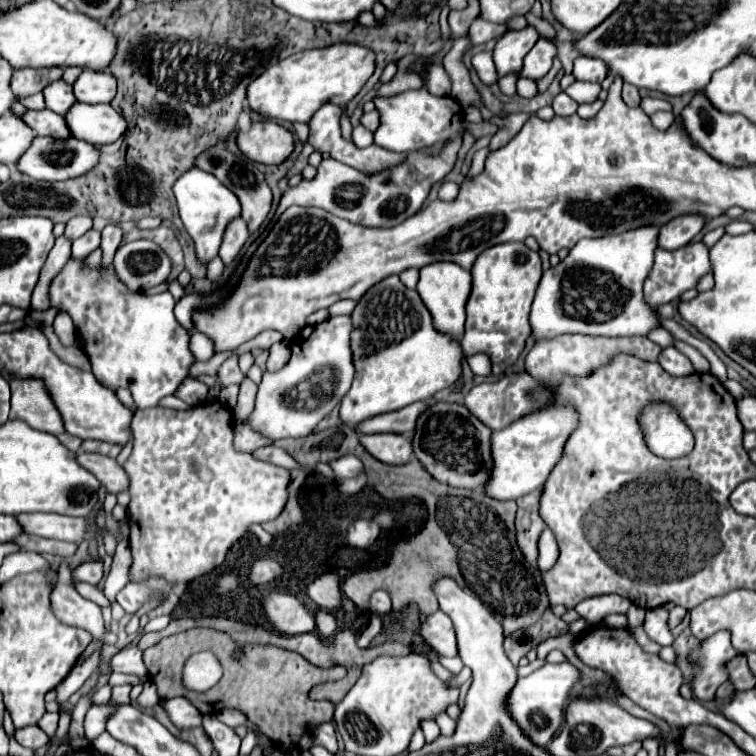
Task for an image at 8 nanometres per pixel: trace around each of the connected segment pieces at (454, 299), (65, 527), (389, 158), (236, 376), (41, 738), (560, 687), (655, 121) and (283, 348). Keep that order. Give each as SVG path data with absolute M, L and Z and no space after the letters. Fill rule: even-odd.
M434 263L420 269L418 293L428 307L436 331L460 341L464 337L464 323L466 323L466 301L472 291L472 275L464 271L456 263Z
M22 513L18 515L24 533L34 533L48 539L60 539L80 545L86 539L88 521L86 517L68 517L60 513Z
M332 103L322 105L322 107L318 109L318 113L316 113L316 115L312 117L312 121L310 121L310 137L308 137L308 143L310 143L312 147L316 147L318 151L322 151L322 153L330 153L330 157L334 157L336 161L342 161L342 163L346 163L346 165L350 165L350 167L354 167L354 169L358 169L358 171L362 171L362 173L368 173L368 175L374 175L374 173L378 173L378 171L396 167L396 165L400 165L400 163L406 161L408 155L404 155L404 153L394 153L394 151L386 151L386 149L382 149L382 147L378 147L378 145L370 145L368 149L372 149L374 155L368 155L368 149L358 149L356 145L348 143L348 141L342 137L340 117L342 117L342 107L332 105Z
M230 357L222 363L222 367L218 369L218 377L222 381L222 385L240 385L244 381L244 375L238 369L238 357Z
M30 725L30 727L16 729L14 737L16 737L16 741L22 747L28 747L28 749L38 749L38 747L42 747L48 741L48 735L38 725Z
M568 661L546 663L544 667L530 673L528 677L518 679L518 683L514 685L514 689L508 697L508 711L512 713L512 717L518 721L518 725L528 733L528 737L536 745L548 745L552 741L554 733L564 723L564 713L566 713L564 703L574 701L574 699L608 699L608 701L614 701L610 697L612 685L616 685L616 691L622 693L622 689L618 689L618 683L614 679L610 683L590 683L590 685L582 687L582 673L572 663L568 663ZM600 685L606 687L606 693L596 691Z
M660 111L650 116L652 124L656 129L668 129L674 122L672 112Z
M280 341L280 343L270 347L270 357L268 357L266 369L278 371L280 367L284 367L288 363L288 359L290 359L290 345L286 341Z

